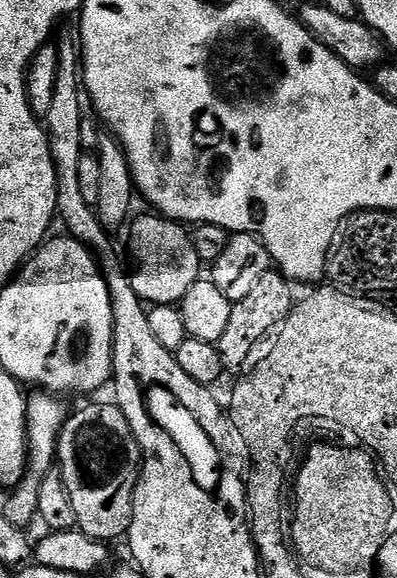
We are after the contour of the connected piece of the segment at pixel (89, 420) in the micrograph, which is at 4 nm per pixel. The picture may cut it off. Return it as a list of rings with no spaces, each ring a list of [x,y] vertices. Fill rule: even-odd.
[[[97,403],[68,416],[57,440],[56,466],[63,477],[67,497],[71,497],[71,509],[75,509],[77,527],[87,537],[110,541],[128,536],[133,520],[133,498],[137,488],[137,477],[141,469],[141,447],[135,433],[121,408],[109,403]]]

